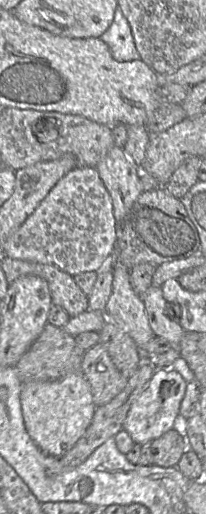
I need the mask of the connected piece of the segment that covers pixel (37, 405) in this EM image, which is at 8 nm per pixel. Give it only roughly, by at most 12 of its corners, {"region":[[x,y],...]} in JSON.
{"region":[[82,373],[27,381],[27,433],[62,458],[97,407]]}

